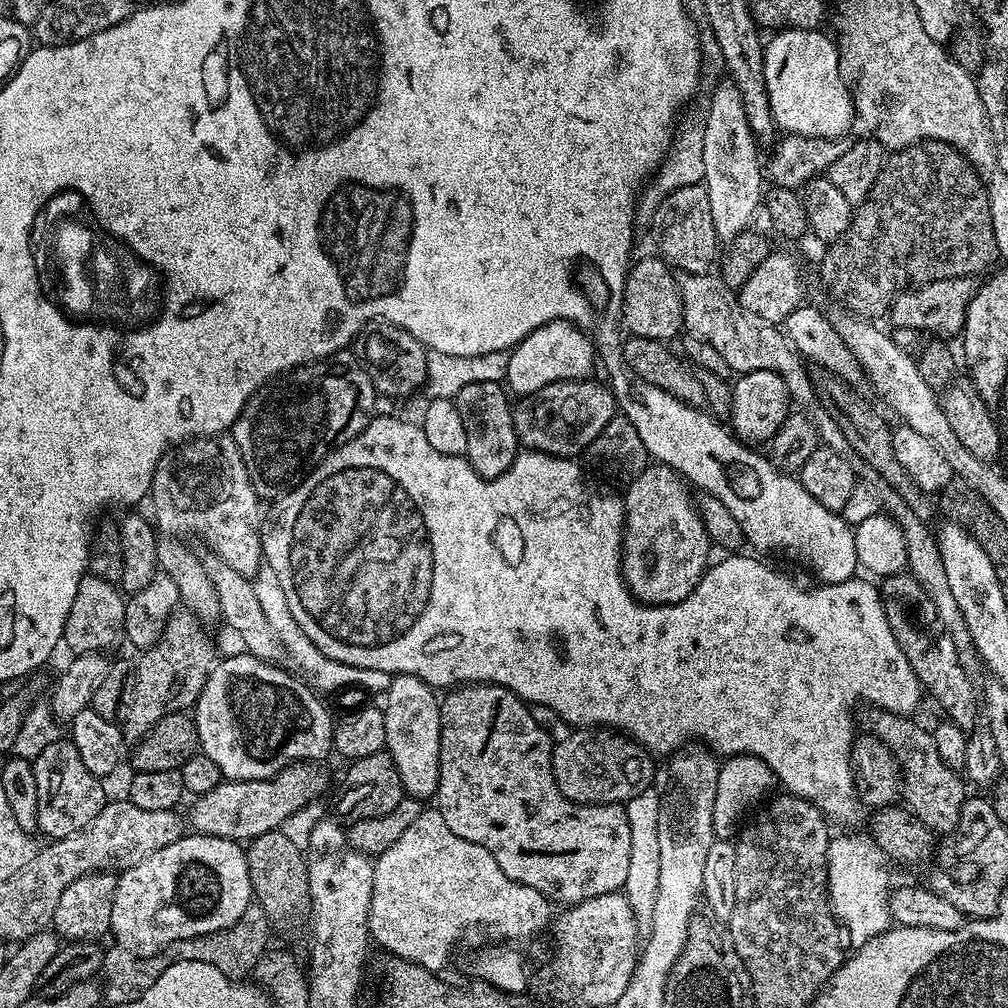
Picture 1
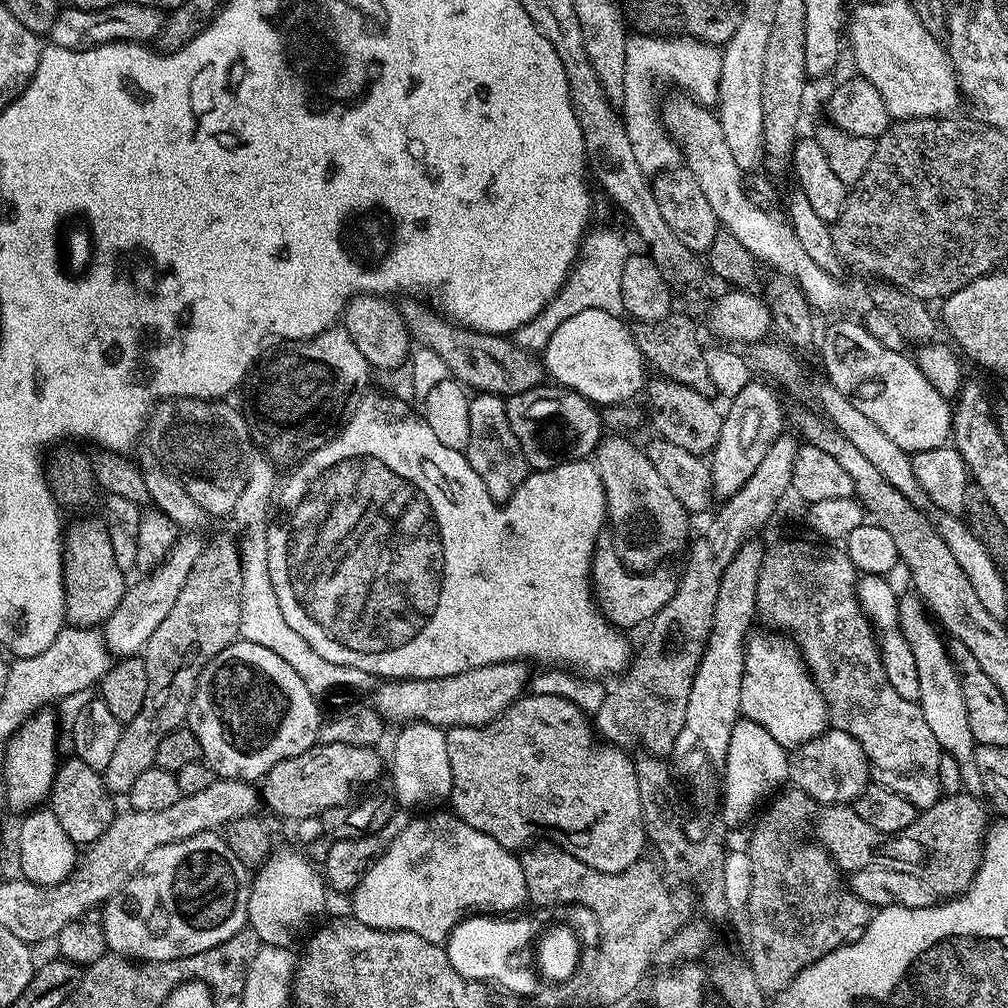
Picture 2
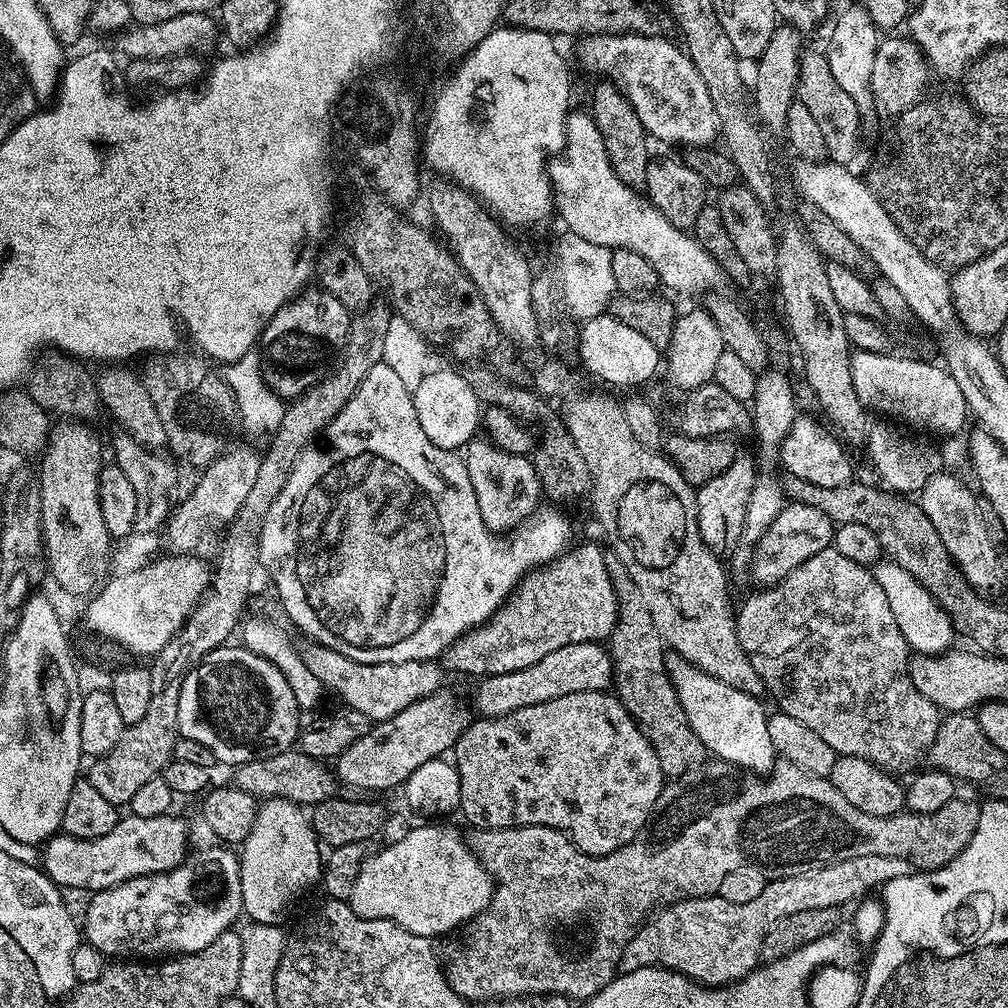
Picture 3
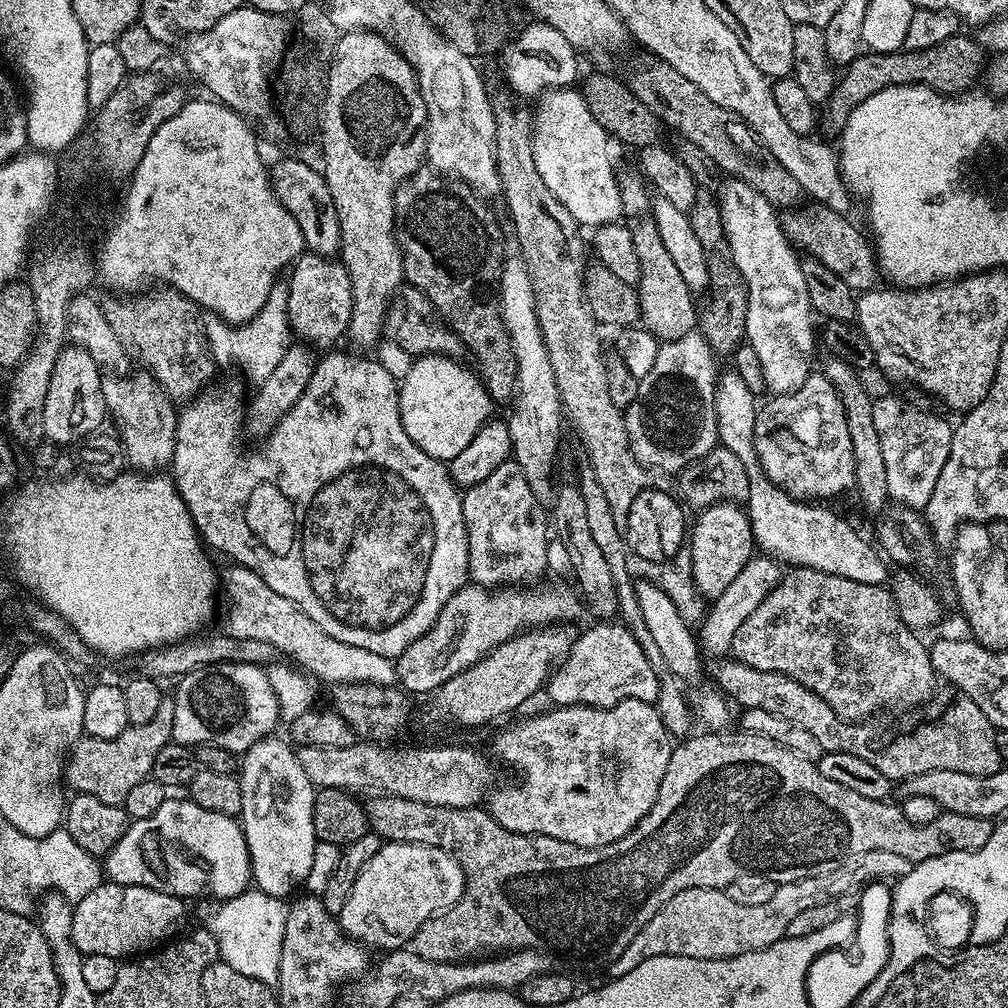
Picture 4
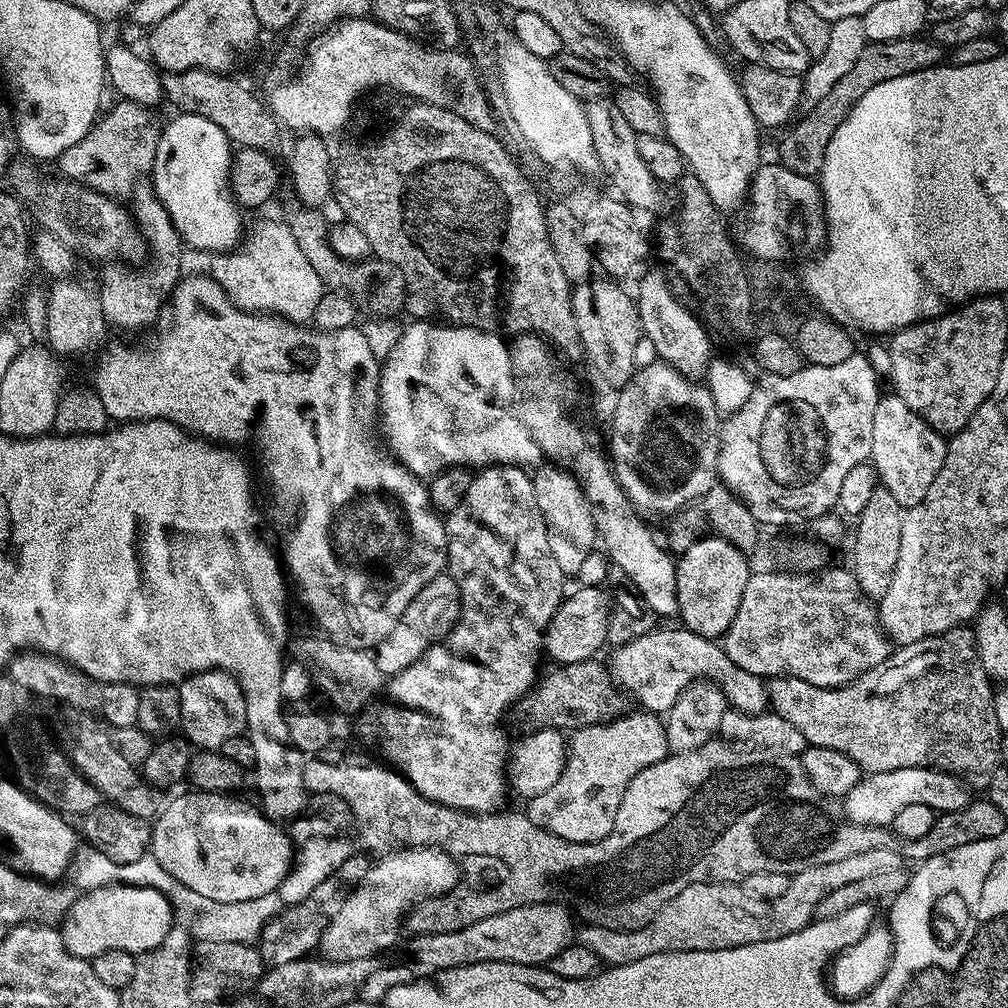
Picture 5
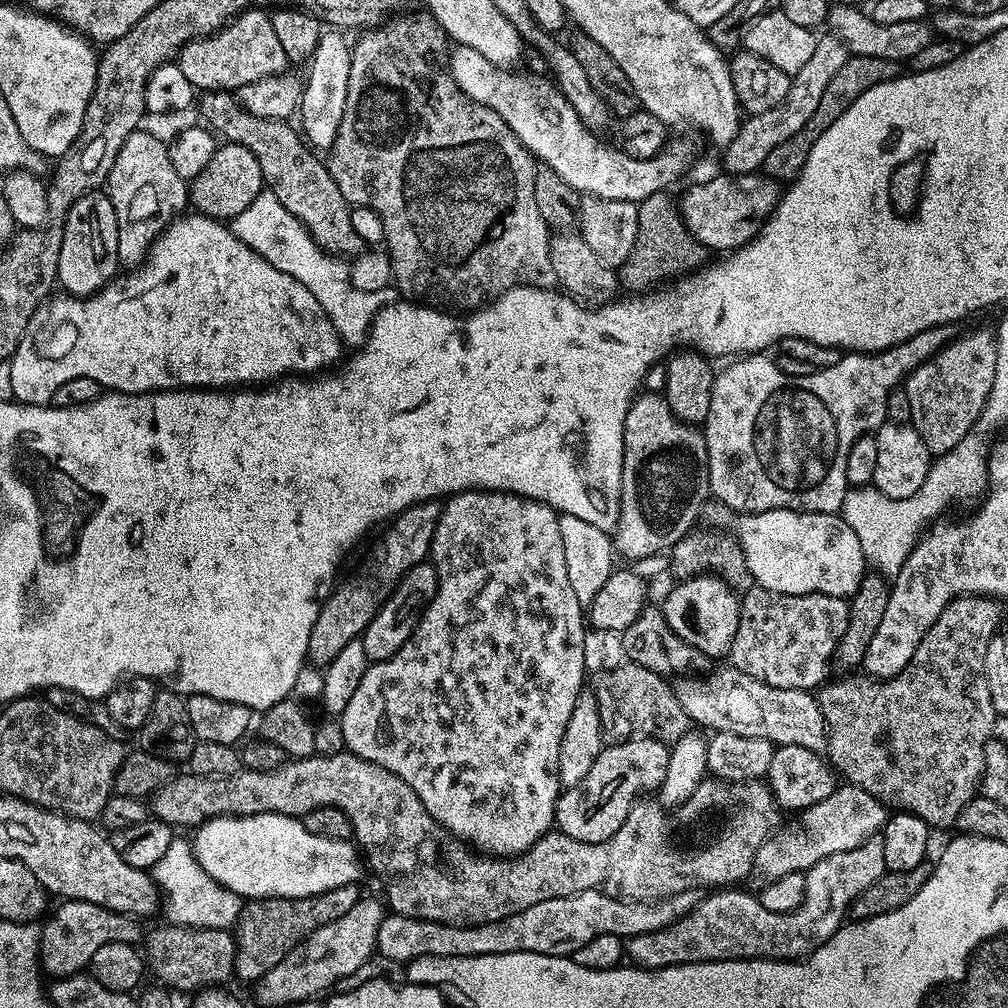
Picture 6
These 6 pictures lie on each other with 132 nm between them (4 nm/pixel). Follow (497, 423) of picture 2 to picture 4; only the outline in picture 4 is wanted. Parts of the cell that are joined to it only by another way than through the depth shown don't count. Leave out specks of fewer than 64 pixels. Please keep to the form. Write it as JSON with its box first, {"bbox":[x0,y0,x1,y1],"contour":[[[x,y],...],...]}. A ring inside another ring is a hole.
{"bbox":[462,464,550,590],"contour":[[[517,464],[498,466],[478,486],[467,489],[462,496],[462,518],[468,539],[471,583],[495,590],[501,586],[524,586],[543,577],[540,575],[548,564],[550,516]]]}

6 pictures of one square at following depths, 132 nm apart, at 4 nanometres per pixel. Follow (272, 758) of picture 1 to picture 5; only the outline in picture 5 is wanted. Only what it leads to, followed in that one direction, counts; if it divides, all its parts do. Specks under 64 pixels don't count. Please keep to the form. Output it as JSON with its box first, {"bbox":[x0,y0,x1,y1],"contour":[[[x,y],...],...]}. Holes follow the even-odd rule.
{"bbox":[178,672,248,750],"contour":[[[196,672],[193,676],[188,676],[180,681],[178,687],[180,689],[180,705],[182,706],[179,731],[182,733],[183,739],[197,749],[218,750],[222,746],[222,742],[227,742],[228,739],[241,735],[247,729],[246,714],[248,707],[246,706],[244,691],[230,673]]]}

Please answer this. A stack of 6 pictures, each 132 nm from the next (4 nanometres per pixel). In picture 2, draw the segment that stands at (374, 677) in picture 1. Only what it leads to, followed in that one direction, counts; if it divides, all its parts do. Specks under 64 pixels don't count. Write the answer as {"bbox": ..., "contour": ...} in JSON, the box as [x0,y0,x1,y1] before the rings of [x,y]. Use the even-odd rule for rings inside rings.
{"bbox":[234,466,374,694],"contour":[[[272,466],[268,468],[253,467],[246,478],[246,486],[242,489],[242,494],[236,499],[234,516],[244,523],[244,538],[239,541],[240,565],[242,566],[242,590],[240,591],[240,635],[239,639],[249,640],[258,646],[266,646],[266,650],[271,650],[282,658],[282,662],[287,662],[294,669],[294,674],[306,682],[306,690],[313,694],[328,692],[331,688],[368,688],[374,684],[373,676],[366,670],[358,670],[358,666],[342,666],[338,662],[326,662],[318,654],[318,650],[310,650],[310,642],[306,638],[301,638],[296,631],[286,622],[286,617],[282,615],[282,606],[278,606],[278,594],[274,594],[274,582],[270,582],[270,570],[268,569],[268,526],[270,515],[268,516],[268,503],[272,500],[272,495],[276,492],[276,472]]]}

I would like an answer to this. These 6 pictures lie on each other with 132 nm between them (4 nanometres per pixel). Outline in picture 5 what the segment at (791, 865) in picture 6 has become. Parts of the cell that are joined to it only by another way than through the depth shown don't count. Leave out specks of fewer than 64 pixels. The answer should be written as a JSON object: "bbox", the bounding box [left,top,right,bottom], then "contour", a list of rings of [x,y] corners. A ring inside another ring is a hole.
{"bbox":[842,768,970,828],"contour":[[[899,768],[898,770],[886,770],[885,772],[867,773],[842,798],[844,815],[855,824],[862,826],[878,826],[888,828],[898,818],[898,813],[905,806],[930,806],[930,810],[936,813],[953,812],[962,810],[962,806],[970,803],[970,792],[964,781],[951,776],[941,768]]]}

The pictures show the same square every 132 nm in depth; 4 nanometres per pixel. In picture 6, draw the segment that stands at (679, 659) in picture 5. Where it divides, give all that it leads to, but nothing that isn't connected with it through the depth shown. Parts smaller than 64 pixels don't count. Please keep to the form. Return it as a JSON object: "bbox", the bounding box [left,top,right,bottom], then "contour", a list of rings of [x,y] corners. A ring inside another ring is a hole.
{"bbox":[674,666,825,753],"contour":[[[731,666],[710,673],[704,681],[688,679],[692,678],[677,679],[680,681],[675,681],[674,691],[682,709],[701,729],[733,732],[746,738],[767,738],[776,746],[789,744],[806,746],[806,750],[818,753],[825,751],[824,719],[820,705],[811,691],[770,686]]]}

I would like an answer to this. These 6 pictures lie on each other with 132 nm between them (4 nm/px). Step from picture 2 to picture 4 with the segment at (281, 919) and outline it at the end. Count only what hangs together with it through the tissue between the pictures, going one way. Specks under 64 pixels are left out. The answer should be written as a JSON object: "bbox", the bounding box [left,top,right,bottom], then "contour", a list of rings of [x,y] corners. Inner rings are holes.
{"bbox":[238,735,317,898],"contour":[[[270,735],[254,742],[254,746],[250,746],[239,761],[238,779],[242,786],[242,810],[238,819],[244,830],[255,887],[271,896],[288,898],[293,895],[291,892],[296,887],[300,888],[305,883],[313,865],[317,843],[314,834],[314,798],[317,789],[310,782],[310,778],[306,778],[306,770],[302,770],[297,749],[287,739],[276,739],[275,735]]]}

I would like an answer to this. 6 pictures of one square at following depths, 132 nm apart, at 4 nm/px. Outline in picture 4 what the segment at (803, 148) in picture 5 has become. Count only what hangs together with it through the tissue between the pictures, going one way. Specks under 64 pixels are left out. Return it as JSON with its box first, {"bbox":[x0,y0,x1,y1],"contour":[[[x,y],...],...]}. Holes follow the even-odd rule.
{"bbox":[822,34,986,137],"contour":[[[957,34],[930,46],[926,50],[910,52],[870,52],[861,51],[843,69],[842,75],[837,79],[830,98],[822,106],[822,128],[832,135],[839,137],[843,132],[850,114],[870,94],[878,94],[878,90],[886,90],[890,86],[899,84],[925,84],[935,92],[945,94],[959,94],[971,89],[976,79],[981,79],[986,68],[986,50],[971,35]]]}

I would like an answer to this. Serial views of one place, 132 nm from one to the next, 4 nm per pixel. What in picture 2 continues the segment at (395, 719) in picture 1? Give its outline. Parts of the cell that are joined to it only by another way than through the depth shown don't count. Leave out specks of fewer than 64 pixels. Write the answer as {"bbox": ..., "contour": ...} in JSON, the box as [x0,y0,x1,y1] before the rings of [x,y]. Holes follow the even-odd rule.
{"bbox":[390,721,453,810],"contour":[[[411,721],[405,723],[403,728],[394,740],[394,748],[392,750],[392,764],[390,760],[390,772],[392,768],[392,793],[397,803],[406,810],[412,808],[424,808],[420,810],[428,810],[439,807],[451,797],[453,788],[453,779],[450,773],[450,758],[447,757],[446,736],[447,733],[438,727],[434,727],[430,723],[422,723],[420,721]]]}

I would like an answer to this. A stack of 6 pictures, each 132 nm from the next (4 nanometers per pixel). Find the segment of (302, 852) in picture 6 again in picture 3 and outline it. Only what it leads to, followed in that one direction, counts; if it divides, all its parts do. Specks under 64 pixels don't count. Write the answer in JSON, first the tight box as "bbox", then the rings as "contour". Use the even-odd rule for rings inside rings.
{"bbox":[42,814,188,894],"contour":[[[131,814],[125,817],[125,820],[117,819],[114,830],[102,834],[102,838],[75,840],[63,834],[52,836],[42,848],[42,868],[49,879],[61,889],[85,888],[86,893],[93,894],[139,876],[169,872],[188,855],[188,828],[176,814],[158,818],[138,818]]]}

